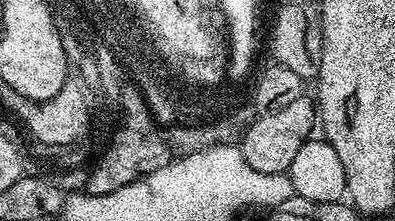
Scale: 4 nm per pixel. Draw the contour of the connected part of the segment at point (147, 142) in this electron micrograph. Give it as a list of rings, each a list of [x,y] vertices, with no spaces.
[[[131,85],[131,93],[127,93],[127,107],[131,105],[131,119],[125,121],[125,127],[119,131],[115,145],[109,153],[105,153],[103,163],[94,174],[85,179],[85,191],[88,195],[103,196],[133,181],[143,178],[149,173],[156,172],[172,160],[171,150],[168,149],[167,140],[160,138],[157,123],[149,110],[142,95],[134,92]]]

